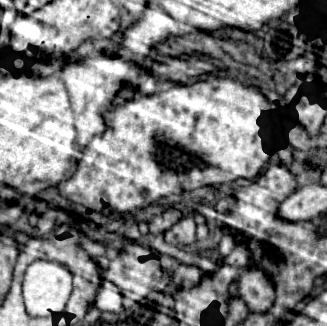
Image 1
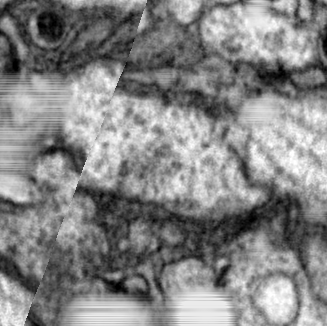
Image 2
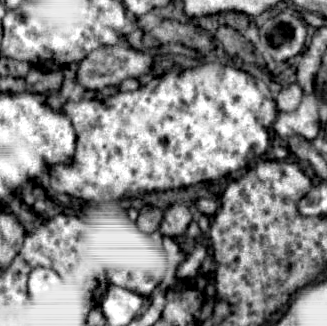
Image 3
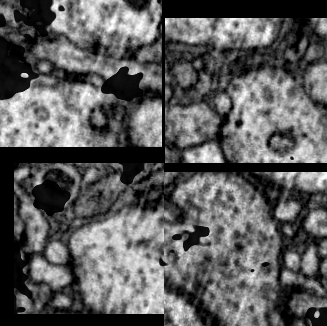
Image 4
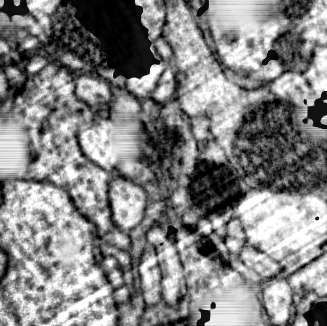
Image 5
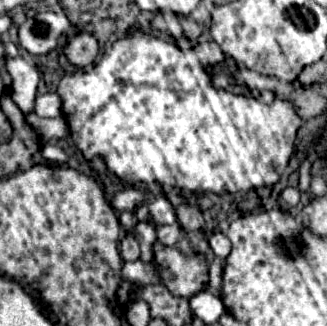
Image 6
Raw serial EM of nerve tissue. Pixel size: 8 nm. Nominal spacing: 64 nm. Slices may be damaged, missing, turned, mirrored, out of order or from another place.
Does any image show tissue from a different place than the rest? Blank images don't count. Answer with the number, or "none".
5

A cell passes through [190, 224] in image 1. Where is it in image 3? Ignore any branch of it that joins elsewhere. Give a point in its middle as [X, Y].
[176, 219]

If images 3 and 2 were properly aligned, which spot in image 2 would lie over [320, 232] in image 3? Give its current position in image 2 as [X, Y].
[10, 220]

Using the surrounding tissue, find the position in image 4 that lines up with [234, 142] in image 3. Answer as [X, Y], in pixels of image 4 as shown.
[106, 292]

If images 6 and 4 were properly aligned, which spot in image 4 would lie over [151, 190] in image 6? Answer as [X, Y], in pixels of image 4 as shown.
[314, 199]

